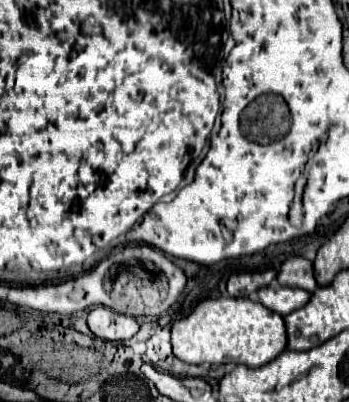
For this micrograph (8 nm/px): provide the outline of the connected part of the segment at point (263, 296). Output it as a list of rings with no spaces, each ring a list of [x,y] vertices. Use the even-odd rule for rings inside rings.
[[[271,283],[267,287],[259,289],[259,301],[279,313],[281,317],[289,315],[291,311],[303,307],[309,301],[311,293],[309,291],[301,291],[301,289],[289,289],[289,287],[281,287],[279,283]]]

